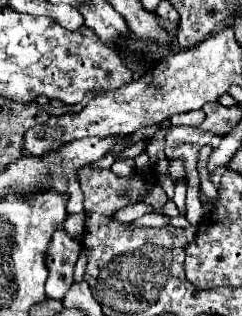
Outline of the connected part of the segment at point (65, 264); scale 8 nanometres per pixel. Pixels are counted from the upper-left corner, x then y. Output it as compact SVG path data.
M59 227L53 235L47 267L49 267L49 279L45 283L45 293L51 299L61 299L65 291L71 287L73 281L73 269L79 259L81 245L77 239L71 239L63 227Z

